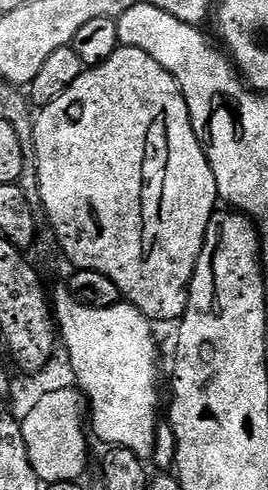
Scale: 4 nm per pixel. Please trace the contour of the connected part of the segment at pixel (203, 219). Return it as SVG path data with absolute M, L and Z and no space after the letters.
M119 45L118 51L98 66L83 69L80 80L64 92L52 104L41 107L34 119L34 143L36 144L36 160L40 176L40 195L43 196L44 207L54 225L55 232L61 242L61 249L66 261L80 270L104 272L116 288L120 288L123 299L135 306L145 318L158 322L170 322L181 319L186 312L190 299L190 281L194 278L196 264L200 260L200 252L204 248L204 240L208 232L210 218L216 212L214 205L219 205L216 176L212 176L212 168L202 151L202 145L196 140L192 120L188 112L188 104L176 84L176 80L148 52L140 52L140 48Z

